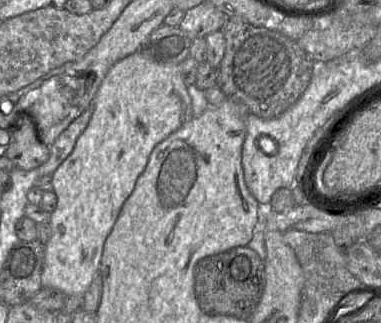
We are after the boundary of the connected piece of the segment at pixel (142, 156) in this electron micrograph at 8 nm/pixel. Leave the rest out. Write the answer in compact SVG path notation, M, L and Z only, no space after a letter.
M136 51L128 55L127 57L119 60L109 69L96 92L96 95L93 99L93 105L94 111L90 118L90 121L85 130L77 138L73 151L51 175L53 183L53 192L55 192L57 196L57 206L50 215L50 227L52 235L46 243L45 247L41 283L42 287L55 288L63 292L66 296L83 296L89 288L90 284L92 283L95 275L99 274L99 267L105 240L110 234L123 204L133 192L136 180L145 170L149 160L149 156L154 147L194 117L191 98L188 94L187 86L182 79L180 65L174 63L157 62L151 57L143 54L141 51Z

